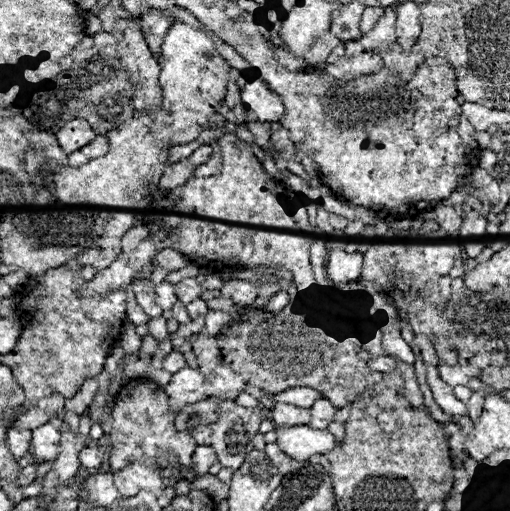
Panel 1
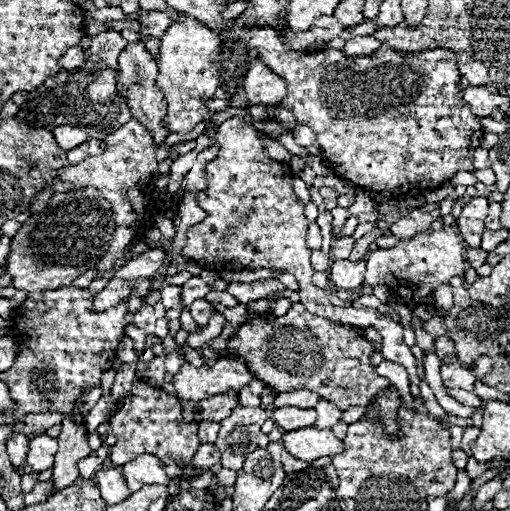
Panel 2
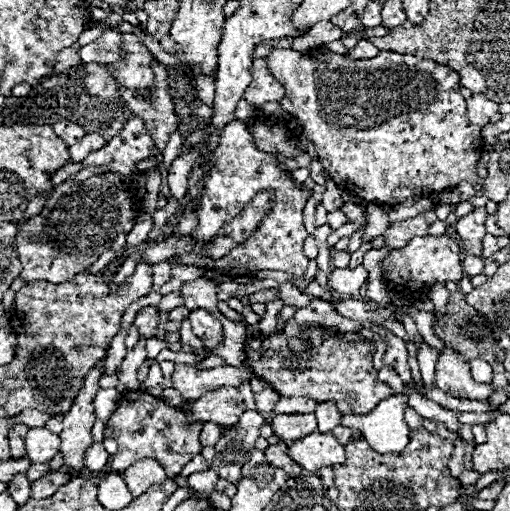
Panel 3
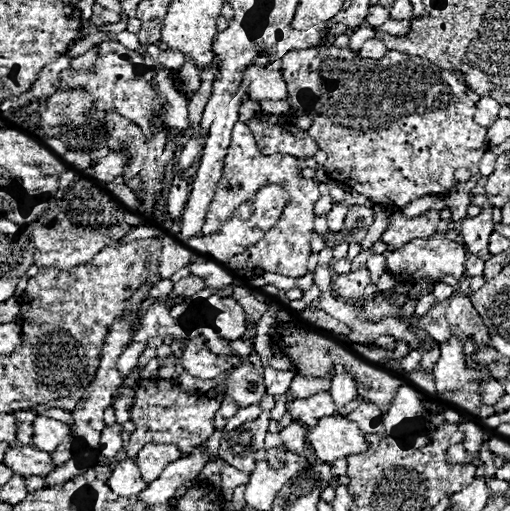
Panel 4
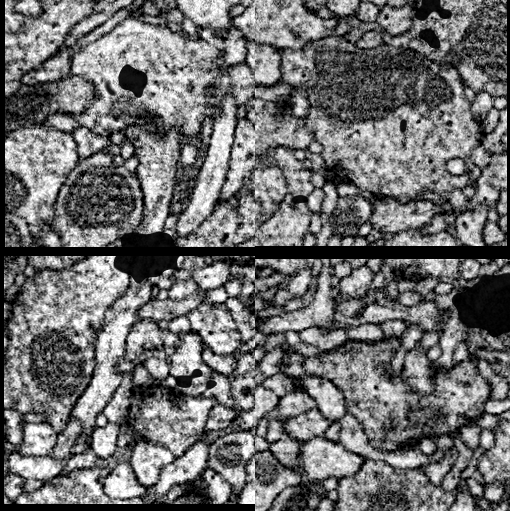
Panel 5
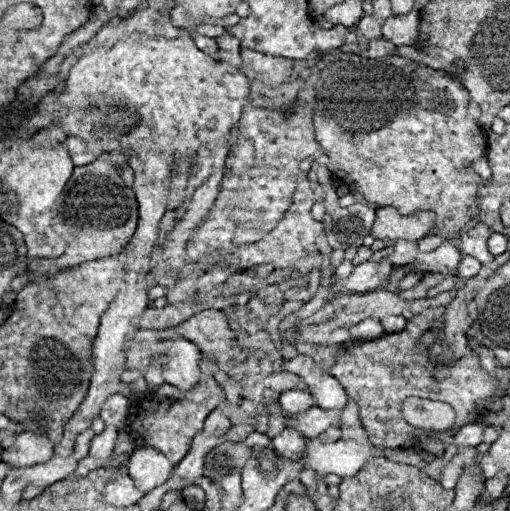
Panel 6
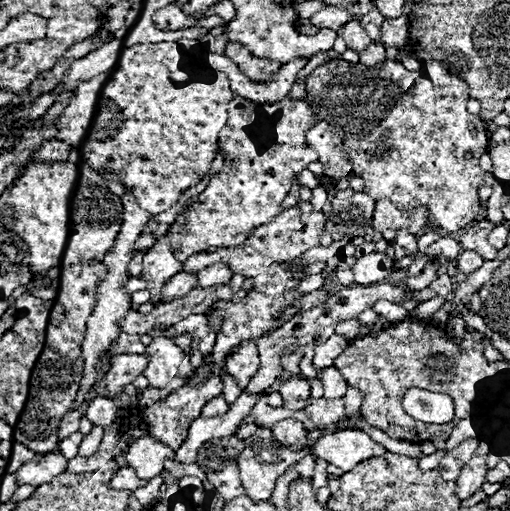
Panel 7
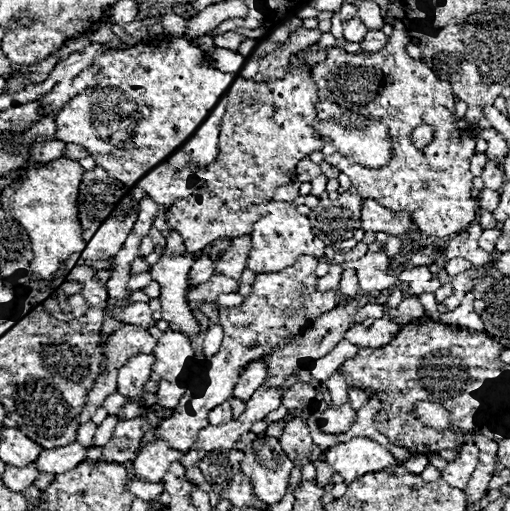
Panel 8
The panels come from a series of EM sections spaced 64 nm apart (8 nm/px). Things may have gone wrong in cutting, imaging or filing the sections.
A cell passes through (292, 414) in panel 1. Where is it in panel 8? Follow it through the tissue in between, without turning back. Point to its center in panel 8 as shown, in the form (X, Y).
(339, 420)

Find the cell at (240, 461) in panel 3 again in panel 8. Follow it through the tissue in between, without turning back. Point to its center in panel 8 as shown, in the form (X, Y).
(221, 469)

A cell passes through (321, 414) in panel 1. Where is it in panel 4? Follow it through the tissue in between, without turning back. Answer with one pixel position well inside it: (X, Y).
(343, 389)

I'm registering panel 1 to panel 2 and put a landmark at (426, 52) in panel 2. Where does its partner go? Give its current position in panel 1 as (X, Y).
(424, 68)

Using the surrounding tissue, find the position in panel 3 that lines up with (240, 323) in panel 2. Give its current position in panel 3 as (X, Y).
(238, 330)

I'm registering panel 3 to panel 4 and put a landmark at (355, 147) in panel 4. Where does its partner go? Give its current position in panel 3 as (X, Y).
(351, 147)

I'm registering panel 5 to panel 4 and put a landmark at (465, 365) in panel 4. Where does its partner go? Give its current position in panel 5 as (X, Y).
(464, 364)

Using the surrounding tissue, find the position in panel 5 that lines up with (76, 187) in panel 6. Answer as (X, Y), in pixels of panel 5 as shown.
(81, 178)

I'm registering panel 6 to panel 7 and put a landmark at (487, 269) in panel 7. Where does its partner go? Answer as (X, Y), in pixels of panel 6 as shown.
(485, 277)

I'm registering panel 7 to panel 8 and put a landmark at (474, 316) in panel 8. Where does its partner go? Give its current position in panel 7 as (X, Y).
(473, 309)

